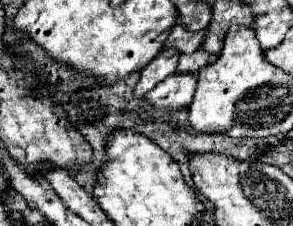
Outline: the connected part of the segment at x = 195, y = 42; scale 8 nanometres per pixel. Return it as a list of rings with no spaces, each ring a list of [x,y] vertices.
[[[175,25],[173,31],[169,33],[169,39],[167,39],[167,47],[173,47],[177,49],[179,53],[185,53],[185,55],[191,55],[199,49],[201,41],[205,37],[205,31],[199,31],[199,33],[189,33],[185,27],[181,25]]]

